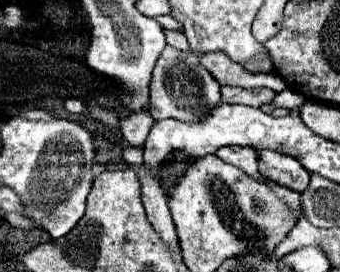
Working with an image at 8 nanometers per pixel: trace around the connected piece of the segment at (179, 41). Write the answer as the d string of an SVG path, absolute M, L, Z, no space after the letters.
M165 30L165 36L167 36L167 44L171 44L171 46L175 46L175 48L179 48L179 50L189 50L189 44L187 44L183 32Z

